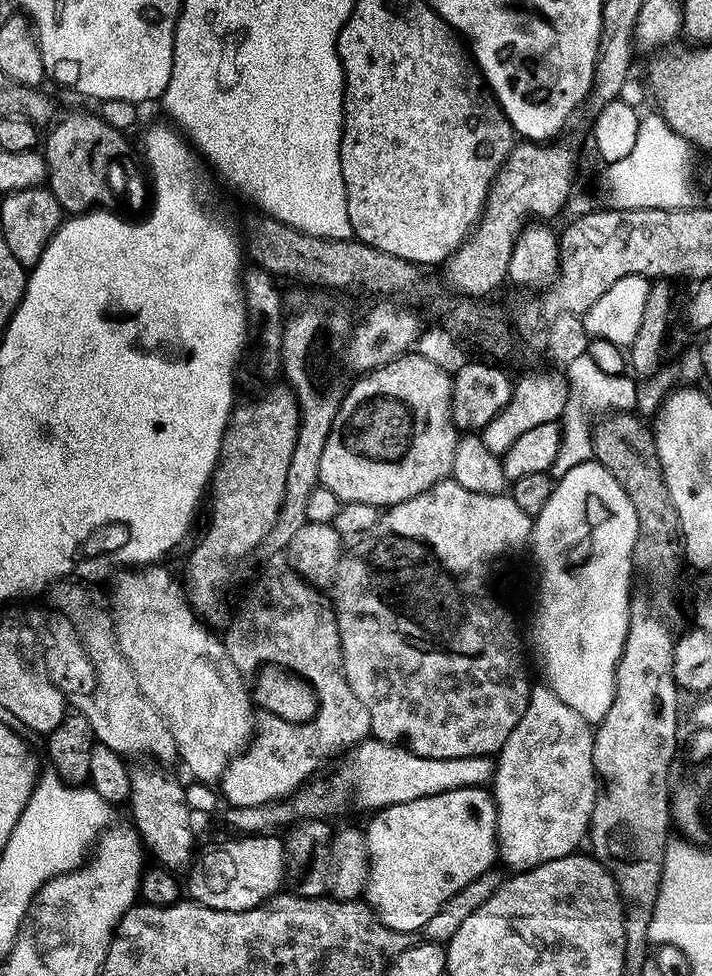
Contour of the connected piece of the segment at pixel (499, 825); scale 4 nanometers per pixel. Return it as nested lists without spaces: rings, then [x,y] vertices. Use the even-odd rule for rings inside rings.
[[[546,684],[535,685],[531,692],[531,697],[527,702],[526,713],[522,714],[518,725],[510,732],[510,737],[500,748],[495,761],[495,774],[492,777],[490,791],[496,806],[496,845],[499,861],[503,862],[512,872],[528,871],[536,868],[547,861],[557,860],[560,857],[573,855],[579,848],[578,844],[587,837],[589,822],[592,820],[594,798],[597,797],[596,775],[593,772],[593,738],[594,730],[588,720],[582,718],[576,710],[566,705],[564,700],[560,699],[556,692]]]

